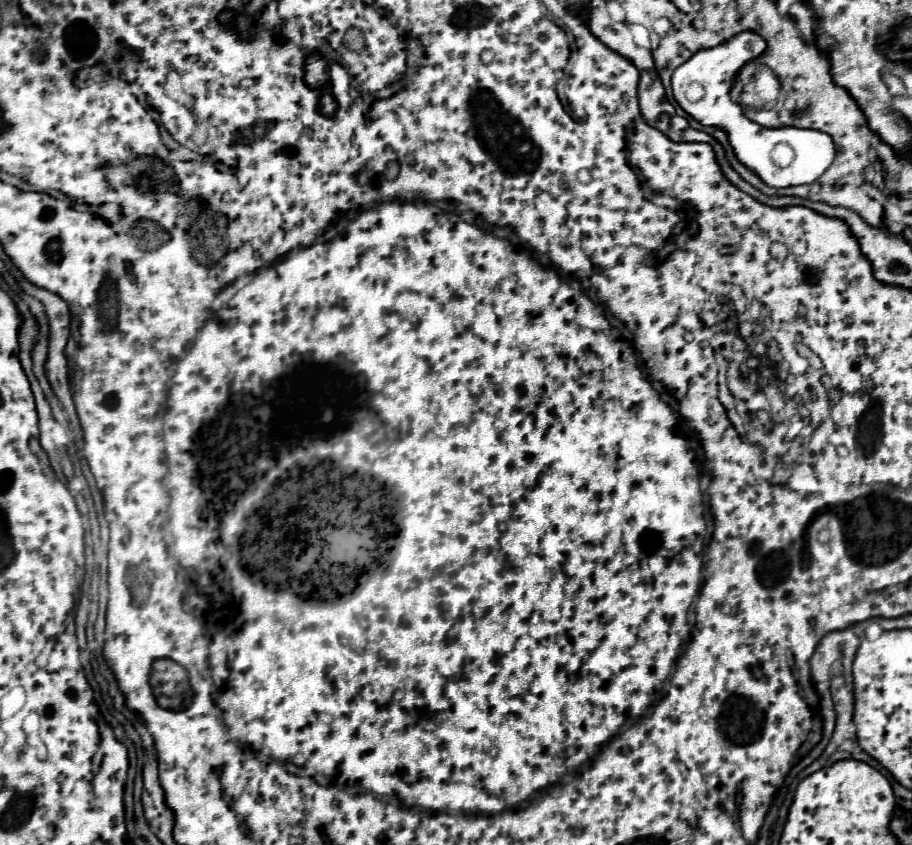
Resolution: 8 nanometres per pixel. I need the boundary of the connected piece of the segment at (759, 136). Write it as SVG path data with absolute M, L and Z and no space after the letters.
M742 31L728 41L698 51L692 59L680 65L672 75L674 99L678 105L690 113L702 125L720 127L728 133L730 145L734 147L736 157L750 167L766 185L770 187L792 187L792 185L810 185L814 183L834 161L834 143L828 133L816 129L796 129L780 127L768 129L744 117L742 107L732 103L730 87L736 81L740 67L760 57L766 49L764 37L754 31Z

